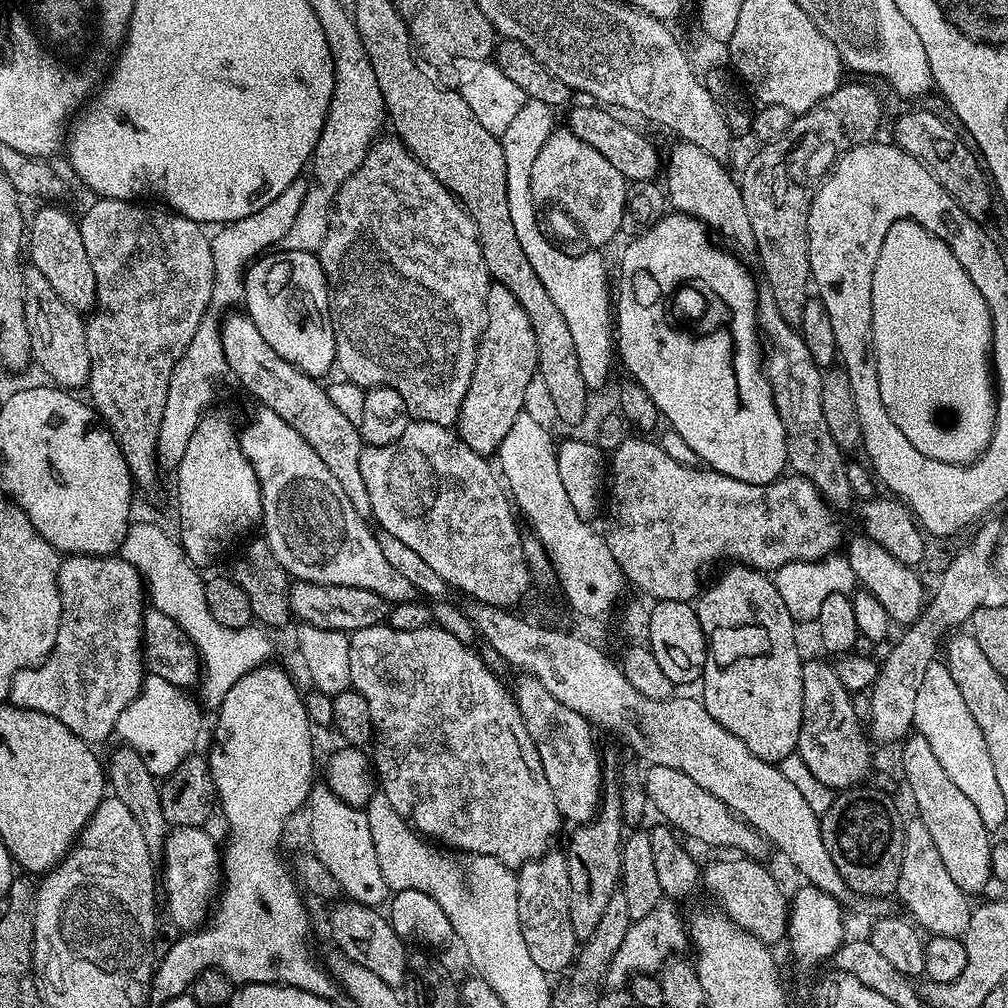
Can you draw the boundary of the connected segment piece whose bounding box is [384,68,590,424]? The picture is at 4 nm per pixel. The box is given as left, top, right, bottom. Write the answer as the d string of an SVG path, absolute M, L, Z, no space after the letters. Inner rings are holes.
M420 68L416 70L402 70L396 84L392 84L392 92L384 99L387 104L387 115L390 117L390 124L396 127L395 135L399 143L414 159L426 159L428 170L434 174L436 180L450 185L450 191L465 210L472 216L473 222L480 235L482 246L482 258L488 267L489 277L495 283L506 286L514 298L518 298L518 306L526 310L530 318L530 326L533 327L534 336L537 339L537 354L539 356L539 375L544 375L544 388L552 399L552 408L568 424L580 424L584 415L588 412L588 396L590 390L586 382L582 382L582 370L578 370L578 354L574 350L574 338L570 338L570 326L566 326L566 318L562 318L562 310L554 306L550 294L546 294L546 286L542 286L542 278L534 274L534 266L526 259L526 253L522 245L518 243L518 234L514 234L514 222L510 222L510 206L506 202L506 158L502 154L502 146L499 139L474 118L474 110L466 106L463 96L459 91L443 88L435 84L428 76L423 76ZM472 168L472 180L452 181L455 176L464 176Z

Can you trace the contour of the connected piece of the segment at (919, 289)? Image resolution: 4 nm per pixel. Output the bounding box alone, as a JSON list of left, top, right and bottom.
[871,219,996,465]

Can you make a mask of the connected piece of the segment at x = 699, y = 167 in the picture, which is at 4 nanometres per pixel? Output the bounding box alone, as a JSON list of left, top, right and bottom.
[666,142,755,253]

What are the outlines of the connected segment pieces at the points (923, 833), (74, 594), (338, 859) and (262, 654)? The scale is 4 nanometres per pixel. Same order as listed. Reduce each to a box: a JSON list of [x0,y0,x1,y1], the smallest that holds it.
[[896,818,972,937],[9,554,144,744],[307,782,390,909],[146,584,272,706]]

